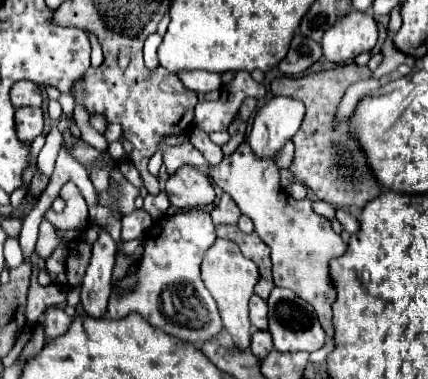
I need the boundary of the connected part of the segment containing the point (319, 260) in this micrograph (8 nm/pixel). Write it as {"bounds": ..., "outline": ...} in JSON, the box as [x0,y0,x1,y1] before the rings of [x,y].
{"bounds":[208,143,346,337],"outline":[[[242,143],[230,157],[224,157],[220,165],[210,167],[208,175],[214,179],[216,185],[220,185],[240,207],[240,211],[244,215],[248,215],[254,221],[254,231],[258,233],[258,237],[272,249],[272,263],[274,263],[274,283],[278,287],[286,287],[292,289],[296,295],[300,295],[304,301],[308,301],[314,309],[316,315],[322,323],[322,329],[326,331],[328,337],[334,337],[334,327],[332,327],[332,303],[336,299],[336,289],[332,285],[330,279],[330,259],[340,257],[346,253],[346,243],[342,241],[342,237],[338,233],[332,231],[332,225],[326,217],[314,213],[312,203],[308,199],[294,199],[292,195],[284,193],[280,187],[280,177],[278,177],[278,167],[274,161],[270,159],[256,159],[252,155],[252,149],[248,147],[248,143]]]}

